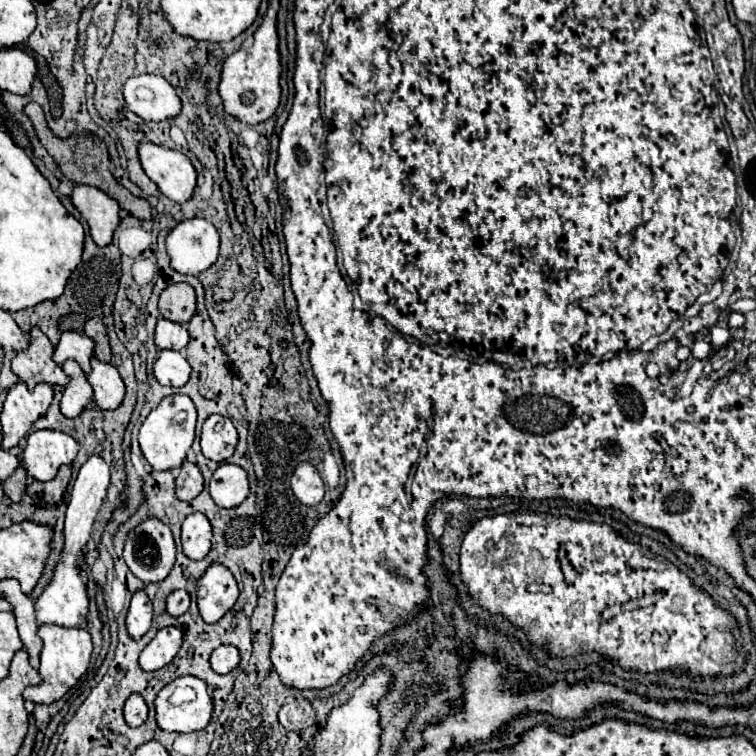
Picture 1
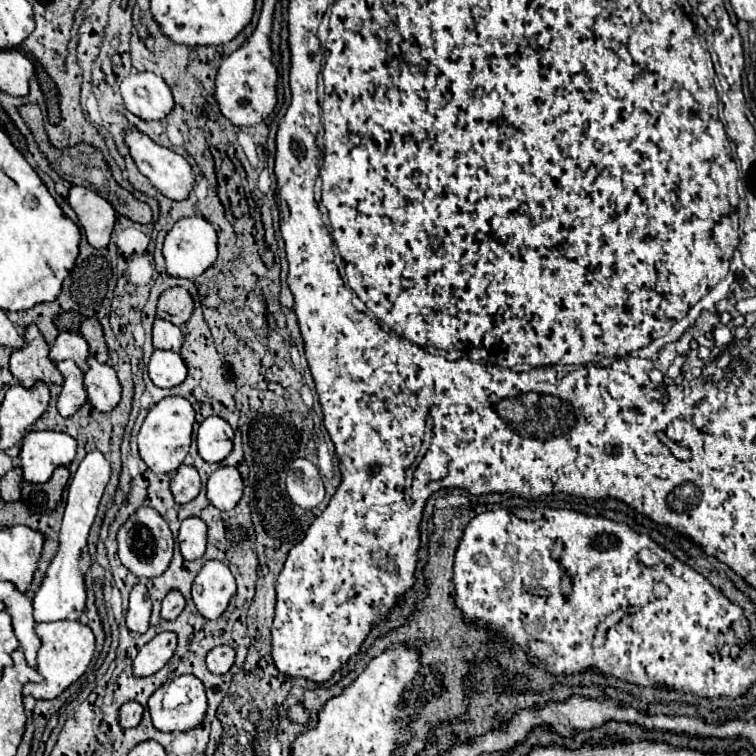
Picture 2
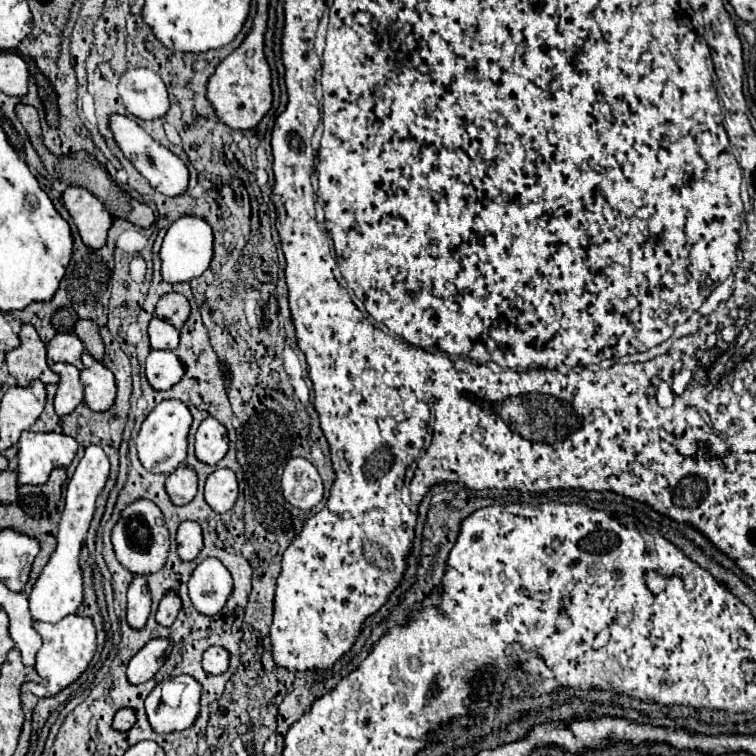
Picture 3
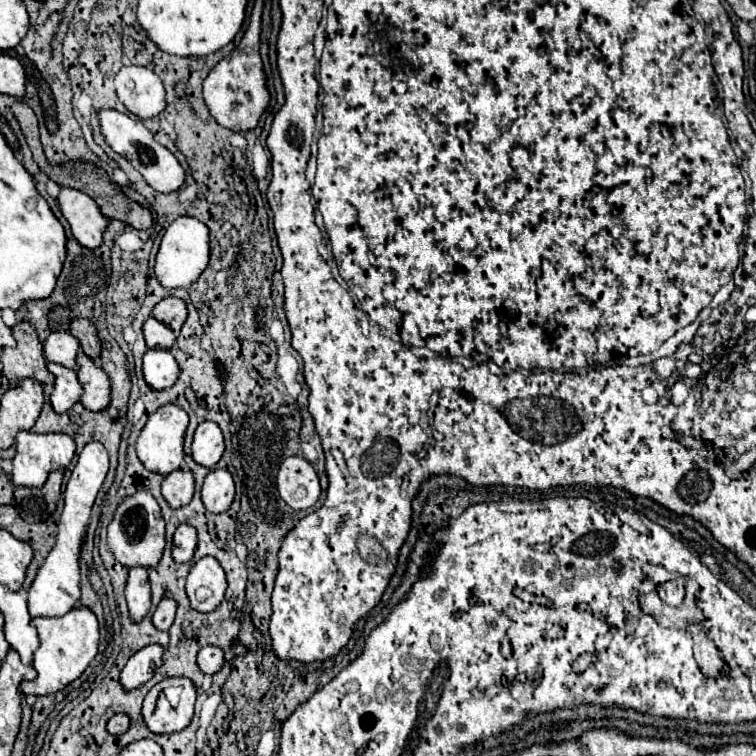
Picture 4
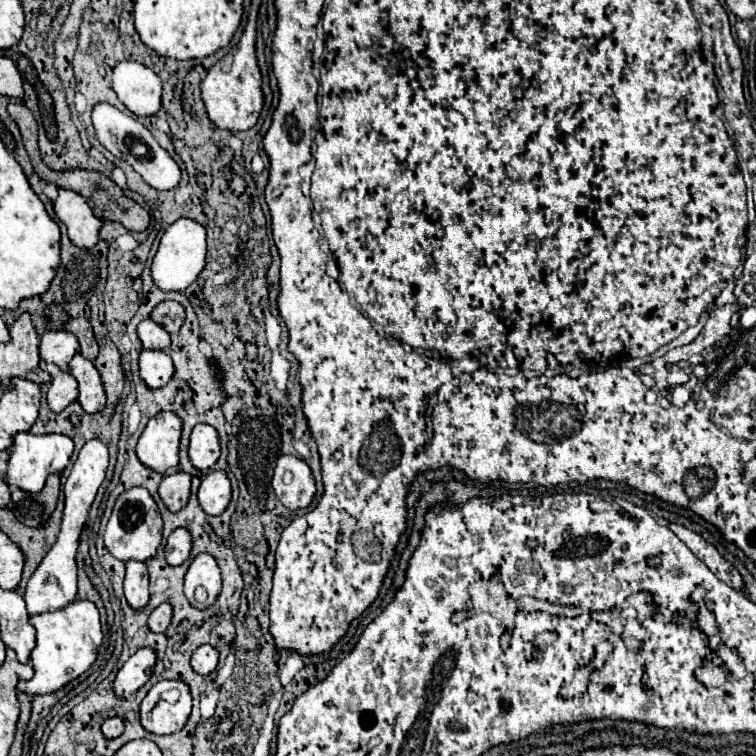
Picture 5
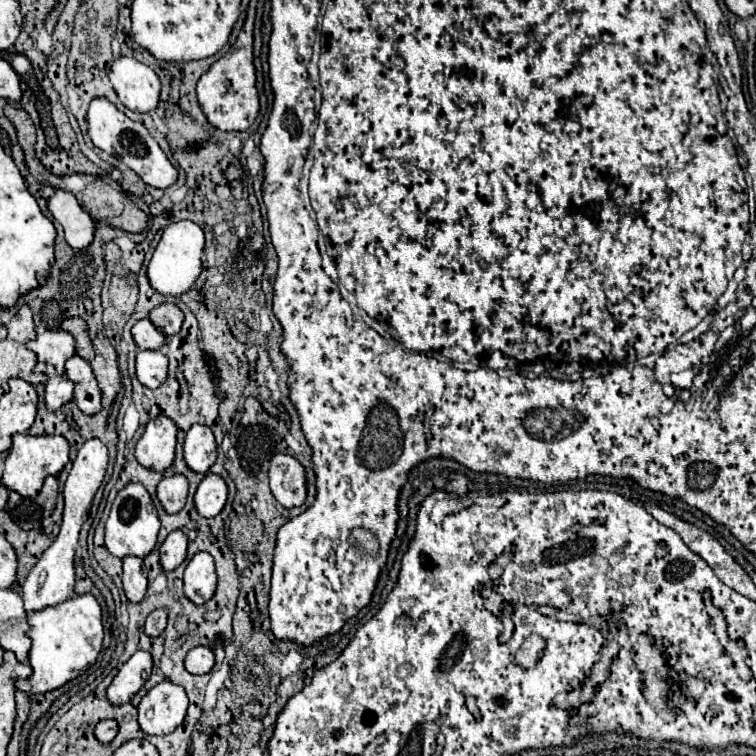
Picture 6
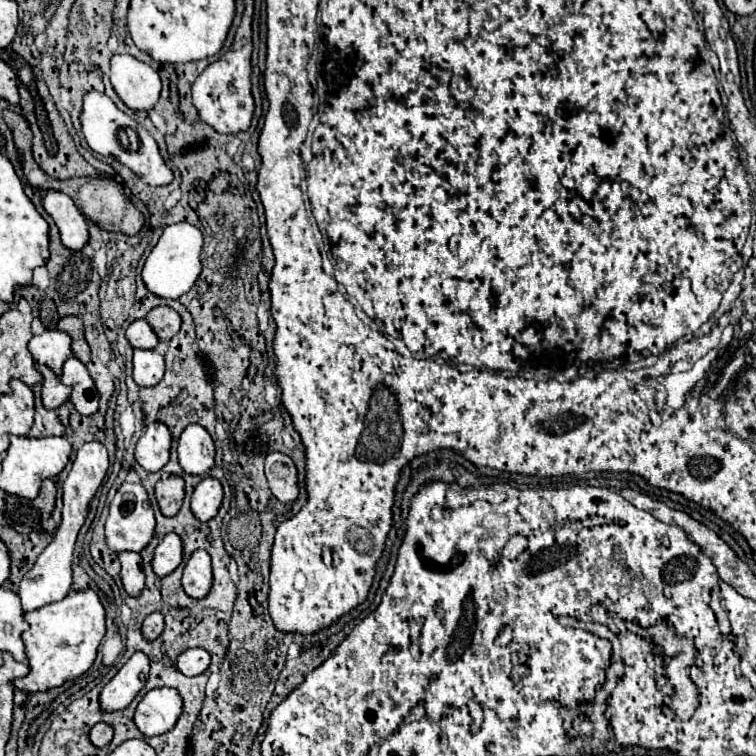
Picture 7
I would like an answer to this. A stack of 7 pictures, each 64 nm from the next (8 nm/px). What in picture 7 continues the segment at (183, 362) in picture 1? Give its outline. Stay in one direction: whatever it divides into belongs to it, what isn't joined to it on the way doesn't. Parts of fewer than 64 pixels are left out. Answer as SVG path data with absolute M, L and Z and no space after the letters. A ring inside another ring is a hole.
M134 350L134 382L138 386L156 386L164 378L164 356L156 350Z

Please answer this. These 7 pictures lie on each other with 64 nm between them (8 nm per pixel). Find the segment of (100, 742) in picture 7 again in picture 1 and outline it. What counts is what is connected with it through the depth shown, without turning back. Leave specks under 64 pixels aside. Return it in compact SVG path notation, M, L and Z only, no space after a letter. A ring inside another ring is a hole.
M132 694L126 700L126 704L124 704L124 718L134 728L146 722L146 718L148 718L148 706L146 706L144 698L140 698L140 694Z

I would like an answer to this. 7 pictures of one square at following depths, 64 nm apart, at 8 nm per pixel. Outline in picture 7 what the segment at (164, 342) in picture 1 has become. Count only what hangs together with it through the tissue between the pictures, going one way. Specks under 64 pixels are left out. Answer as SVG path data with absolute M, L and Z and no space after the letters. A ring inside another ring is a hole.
M136 320L128 326L126 338L130 340L132 348L156 348L160 338L156 338L156 332L146 320Z

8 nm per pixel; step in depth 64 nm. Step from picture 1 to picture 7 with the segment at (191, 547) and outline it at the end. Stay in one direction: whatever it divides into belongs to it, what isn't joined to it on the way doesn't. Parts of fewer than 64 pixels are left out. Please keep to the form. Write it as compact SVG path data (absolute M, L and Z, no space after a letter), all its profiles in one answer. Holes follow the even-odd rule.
M166 534L164 540L154 550L154 572L158 576L166 576L172 570L176 570L182 562L182 542L178 534Z

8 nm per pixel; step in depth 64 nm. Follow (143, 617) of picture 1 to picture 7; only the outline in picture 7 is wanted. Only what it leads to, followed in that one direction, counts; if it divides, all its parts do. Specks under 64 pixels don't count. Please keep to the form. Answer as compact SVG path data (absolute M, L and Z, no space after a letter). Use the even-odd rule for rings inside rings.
M120 552L118 554L122 564L122 584L124 590L130 596L140 596L140 590L144 590L144 572L140 566L140 554L136 552Z

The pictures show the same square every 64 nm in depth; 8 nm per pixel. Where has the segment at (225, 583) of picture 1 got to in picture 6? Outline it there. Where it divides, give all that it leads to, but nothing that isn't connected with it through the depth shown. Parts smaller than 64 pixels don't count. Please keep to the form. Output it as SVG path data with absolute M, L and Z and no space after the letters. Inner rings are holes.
M198 552L184 570L184 594L194 604L202 606L216 594L216 566L208 552Z

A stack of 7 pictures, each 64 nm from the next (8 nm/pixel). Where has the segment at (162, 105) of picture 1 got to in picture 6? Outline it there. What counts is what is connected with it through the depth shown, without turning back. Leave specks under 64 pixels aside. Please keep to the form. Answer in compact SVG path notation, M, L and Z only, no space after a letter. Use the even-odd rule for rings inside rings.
M120 56L112 64L110 82L120 102L132 112L148 114L156 110L160 100L160 78L146 64L136 58Z

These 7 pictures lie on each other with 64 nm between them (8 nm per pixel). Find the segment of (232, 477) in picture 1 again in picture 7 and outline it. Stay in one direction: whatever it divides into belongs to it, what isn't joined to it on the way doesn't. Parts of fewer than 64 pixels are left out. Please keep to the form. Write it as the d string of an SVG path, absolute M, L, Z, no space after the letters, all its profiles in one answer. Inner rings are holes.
M214 476L204 478L192 494L192 512L194 512L194 516L202 522L214 518L218 514L222 498L224 498L222 484Z

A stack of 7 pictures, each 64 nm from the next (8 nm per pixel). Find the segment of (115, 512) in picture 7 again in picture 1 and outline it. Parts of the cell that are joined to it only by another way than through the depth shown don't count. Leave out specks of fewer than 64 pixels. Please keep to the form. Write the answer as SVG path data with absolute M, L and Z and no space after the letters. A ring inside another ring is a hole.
M156 518L138 524L126 538L124 560L142 582L162 582L176 562L170 528Z

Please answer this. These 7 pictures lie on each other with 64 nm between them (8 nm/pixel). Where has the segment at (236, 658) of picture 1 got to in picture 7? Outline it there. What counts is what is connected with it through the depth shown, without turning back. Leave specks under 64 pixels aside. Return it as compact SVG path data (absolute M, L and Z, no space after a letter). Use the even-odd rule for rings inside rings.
M190 648L178 656L178 670L186 676L198 676L210 666L210 654L200 648Z

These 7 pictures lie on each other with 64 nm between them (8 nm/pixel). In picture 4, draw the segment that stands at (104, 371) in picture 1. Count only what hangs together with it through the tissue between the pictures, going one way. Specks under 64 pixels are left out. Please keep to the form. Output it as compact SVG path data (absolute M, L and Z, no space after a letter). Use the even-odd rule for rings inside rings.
M82 350L78 354L76 362L80 366L78 368L78 380L84 388L80 402L92 412L106 410L106 406L110 404L110 398L112 398L108 374L104 374L104 370L100 370L100 366L92 358L88 358Z

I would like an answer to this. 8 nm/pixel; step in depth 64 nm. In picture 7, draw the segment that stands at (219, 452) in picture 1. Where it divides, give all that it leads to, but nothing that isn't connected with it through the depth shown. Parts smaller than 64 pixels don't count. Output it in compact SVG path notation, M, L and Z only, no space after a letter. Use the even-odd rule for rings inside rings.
M190 424L178 442L178 458L180 466L188 474L208 474L208 470L214 466L214 442L208 430L200 424Z

